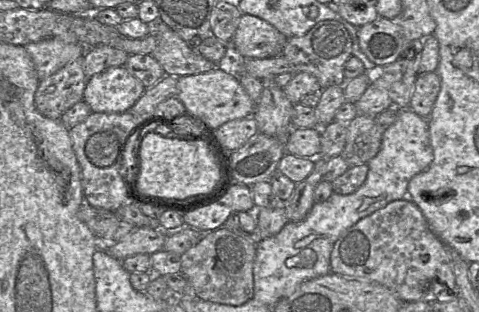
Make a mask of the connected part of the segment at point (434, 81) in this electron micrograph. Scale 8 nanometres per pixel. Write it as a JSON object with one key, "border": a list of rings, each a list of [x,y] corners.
{"border":[[[437,72],[419,74],[409,108],[420,117],[427,119],[432,112],[440,88],[441,80]]]}

